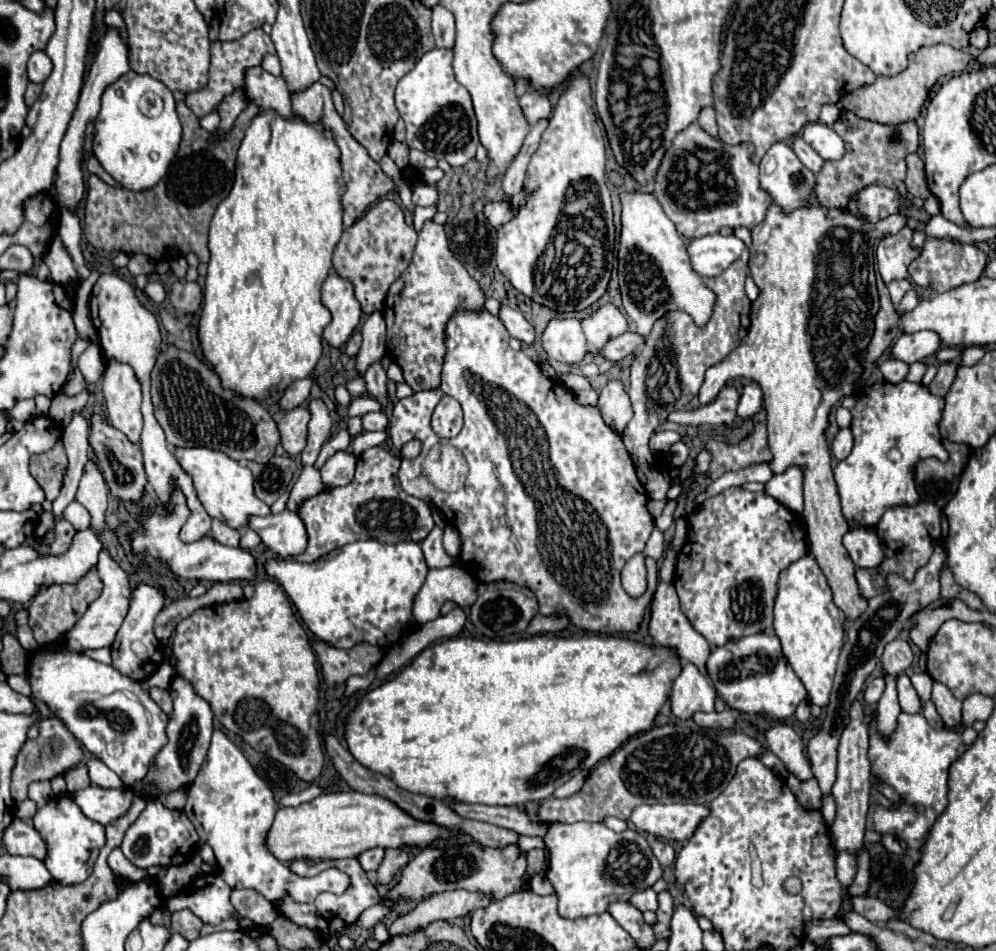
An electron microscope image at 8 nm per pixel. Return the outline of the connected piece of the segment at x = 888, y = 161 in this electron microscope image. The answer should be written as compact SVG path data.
M844 111L840 119L834 123L836 133L844 139L846 143L846 155L838 161L828 161L822 171L816 175L816 199L820 205L832 209L840 207L844 209L848 205L848 197L854 195L860 187L866 185L886 185L886 187L896 187L902 195L904 191L904 175L906 175L906 163L904 157L908 153L914 153L918 149L918 127L914 121L896 125L882 125L874 121L866 121L856 117L850 111Z

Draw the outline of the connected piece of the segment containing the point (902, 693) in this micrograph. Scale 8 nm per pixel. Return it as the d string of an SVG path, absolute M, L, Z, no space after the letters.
M900 675L898 677L898 701L900 701L900 707L904 713L920 713L920 699L918 699L918 693L914 691L908 675Z

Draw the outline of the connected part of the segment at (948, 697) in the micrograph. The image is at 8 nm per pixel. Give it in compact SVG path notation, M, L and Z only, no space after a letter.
M934 681L932 689L932 701L948 729L960 729L962 727L962 701L956 699L950 689L938 681Z

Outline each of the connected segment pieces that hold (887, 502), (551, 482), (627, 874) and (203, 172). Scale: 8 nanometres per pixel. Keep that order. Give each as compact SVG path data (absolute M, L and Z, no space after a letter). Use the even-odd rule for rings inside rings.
M874 383L866 387L860 397L856 407L852 409L852 435L854 435L854 449L848 455L848 459L836 463L834 467L834 477L838 485L838 493L842 499L842 513L848 521L850 527L870 527L874 529L882 515L898 505L918 505L920 495L916 491L916 463L928 457L936 457L940 461L948 461L948 451L942 445L942 435L940 435L940 419L942 419L942 409L944 409L944 399L932 395L922 383Z
M486 309L482 313L474 313L474 311L458 311L450 323L448 323L448 331L446 331L446 347L448 347L448 353L446 353L446 361L444 361L444 369L442 369L442 385L438 391L420 391L420 393L414 393L412 397L406 397L406 399L400 399L394 407L394 413L392 413L392 419L390 419L390 437L392 437L392 443L396 449L402 449L408 441L412 439L418 439L422 443L422 451L416 459L402 459L402 465L400 465L400 473L398 473L398 479L402 483L402 489L418 499L424 499L428 503L432 503L444 517L446 521L458 529L460 533L460 539L462 539L462 551L460 551L460 565L480 583L496 583L496 581L512 581L520 587L526 587L530 589L536 599L538 599L538 605L540 605L540 615L552 615L554 611L564 611L566 615L570 615L572 619L572 625L576 627L582 627L582 629L588 629L588 631L594 631L594 633L630 633L630 631L636 631L642 617L644 617L644 611L646 607L650 605L652 601L652 595L656 591L656 579L658 579L658 567L656 567L656 561L646 557L646 569L648 569L648 589L642 597L634 599L630 595L626 595L626 591L622 589L622 583L620 583L620 571L624 567L624 563L636 555L636 553L642 553L644 547L646 547L646 541L654 529L654 519L648 511L648 491L646 487L638 481L636 477L636 467L634 467L634 461L630 459L624 443L622 443L622 437L610 429L608 425L604 425L604 419L600 417L598 409L592 407L592 405L580 405L574 397L574 393L570 389L566 389L560 381L552 381L548 379L542 369L538 367L536 361L532 361L524 351L514 351L510 349L508 345L508 331L506 327L500 323L500 319L496 319L494 315L490 315ZM442 395L450 395L454 397L462 409L464 409L464 427L460 431L460 435L452 437L452 439L440 439L434 431L432 431L432 425L430 425L430 417L432 417L432 411L434 411L434 405L438 405L440 397ZM436 443L452 443L454 447L460 447L460 451L464 451L464 457L468 461L468 467L470 467L470 473L466 477L466 485L456 491L456 493L448 493L444 495L442 491L436 491L422 475L422 461L424 461L424 455L430 451L432 445ZM492 459L518 459L518 467L514 463L514 473L518 473L518 477L514 479L516 485L510 485L506 487L506 483L500 479L498 471L496 471L496 465Z
M552 823L544 843L550 857L546 877L552 881L554 893L558 897L558 915L564 919L604 913L610 903L628 901L632 893L652 887L662 877L662 867L654 857L648 841L642 833L632 829L614 833L602 823ZM622 855L624 867L612 867L612 863L620 861Z
M176 103L178 117L182 121L184 133L180 151L174 159L174 171L168 171L168 175L152 189L148 191L128 191L124 187L110 187L104 181L100 181L96 175L88 177L88 193L86 193L86 215L84 215L84 235L86 239L96 247L104 251L122 251L122 253L144 253L150 259L164 259L168 255L186 255L196 253L196 257L202 263L208 263L208 227L212 221L212 215L222 199L232 189L234 183L234 163L236 163L236 151L244 139L244 131L250 127L252 119L260 113L260 107L256 103L250 103L240 117L236 119L234 129L224 135L222 139L216 139L212 133L204 131L198 125L198 117L182 103Z

